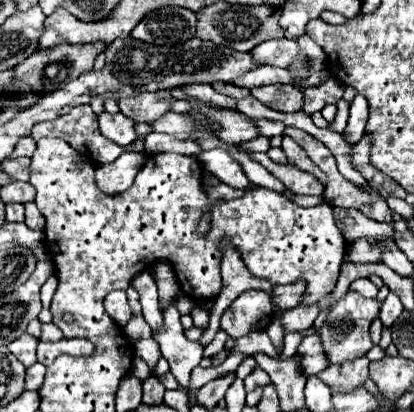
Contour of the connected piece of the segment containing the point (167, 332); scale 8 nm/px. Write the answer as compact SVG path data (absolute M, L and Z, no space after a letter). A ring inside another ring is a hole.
M175 305L168 307L164 311L164 327L154 331L154 339L160 345L162 357L170 363L170 373L182 389L190 391L190 371L200 363L200 349L204 347L198 341L184 337L180 317Z

